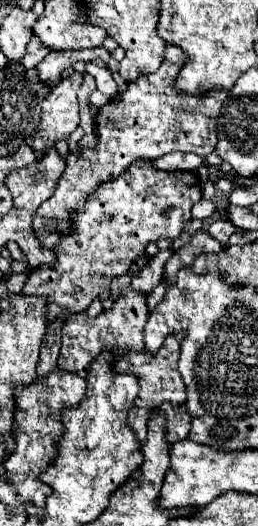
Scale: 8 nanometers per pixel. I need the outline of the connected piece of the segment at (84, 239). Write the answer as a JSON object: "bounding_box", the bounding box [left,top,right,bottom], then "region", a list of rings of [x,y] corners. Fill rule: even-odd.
{"bounding_box":[23,159,201,321],"region":[[[151,159],[133,161],[127,171],[123,171],[117,179],[105,181],[97,187],[87,201],[73,209],[71,229],[61,237],[59,245],[55,245],[55,265],[41,265],[29,273],[29,279],[23,287],[23,295],[45,295],[49,305],[49,321],[55,321],[61,313],[73,315],[83,313],[89,303],[109,289],[109,283],[115,275],[123,275],[129,271],[131,263],[145,255],[145,247],[155,243],[161,237],[175,239],[183,227],[191,219],[191,207],[201,199],[201,183],[193,171],[161,171],[153,167]]]}

